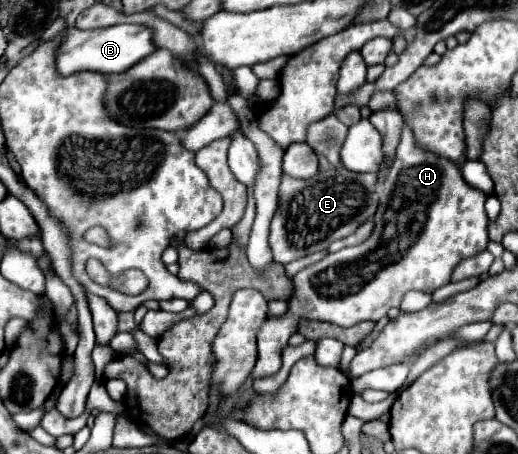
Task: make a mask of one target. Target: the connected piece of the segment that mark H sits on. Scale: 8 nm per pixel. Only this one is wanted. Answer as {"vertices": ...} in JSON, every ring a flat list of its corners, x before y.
{"vertices":[[404,122,400,146,396,150,396,160,388,170,384,184,380,186,380,204,374,214,374,230,368,240,358,246,342,248,340,252,324,256,320,262,300,270,294,278,294,290,288,298,288,310,284,316,268,316,262,328,258,330,258,362,252,370,252,376,268,376,280,368,280,350,288,344,288,338,298,332,302,320,320,320,332,322,338,326,354,326,362,320,378,322,386,316,392,306,400,306,402,296,410,290,420,290,432,294,436,288,450,282,454,266,486,250,488,244,488,218,484,210,486,194,468,186,462,178,460,168,434,152,422,150,414,138,412,128]]}

